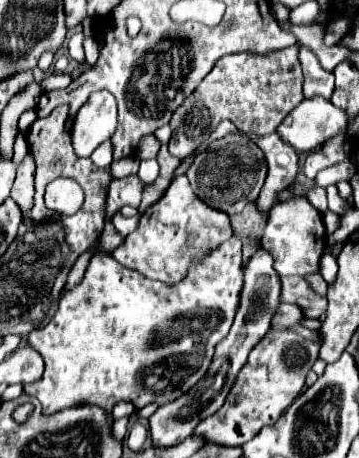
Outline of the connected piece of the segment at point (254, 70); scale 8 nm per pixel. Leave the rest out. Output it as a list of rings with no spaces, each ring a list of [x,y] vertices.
[[[297,44],[269,54],[227,54],[217,60],[197,90],[173,112],[169,152],[183,160],[211,136],[221,120],[231,120],[245,134],[273,134],[281,120],[303,100],[301,86],[303,72]]]

